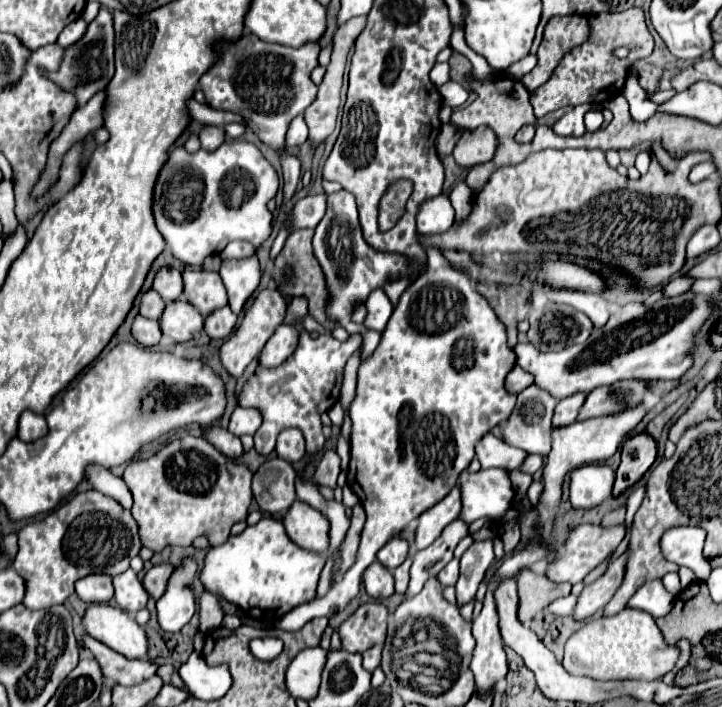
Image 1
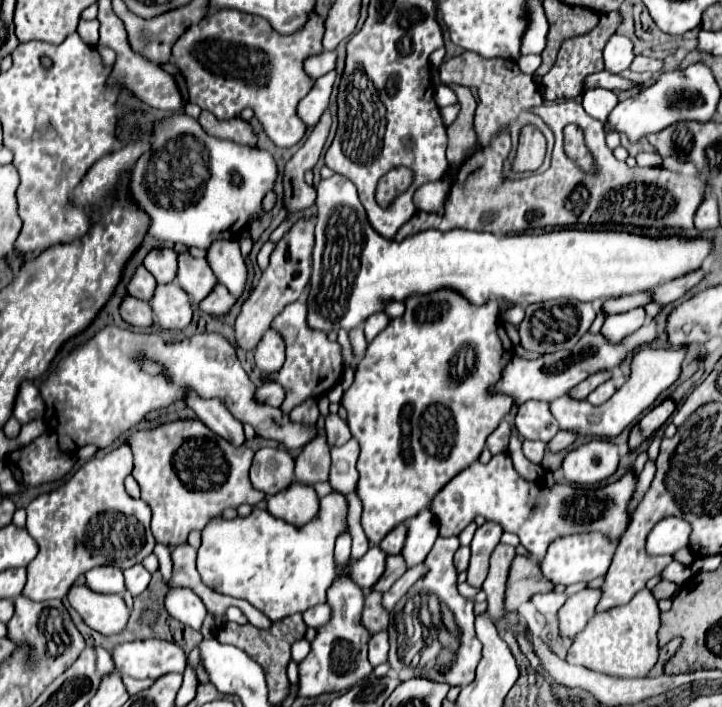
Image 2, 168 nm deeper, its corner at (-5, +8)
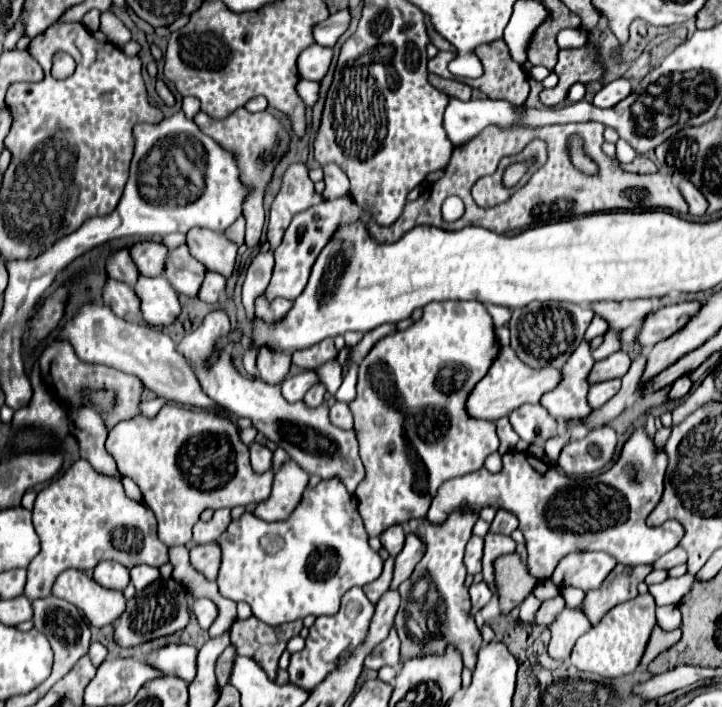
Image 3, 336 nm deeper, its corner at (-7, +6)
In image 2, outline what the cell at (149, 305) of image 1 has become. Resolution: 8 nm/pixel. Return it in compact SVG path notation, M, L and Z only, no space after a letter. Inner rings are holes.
M138 266L136 272L134 272L134 276L130 278L126 290L128 290L130 296L148 302L150 300L150 294L154 294L154 286L156 286L154 276L144 266Z

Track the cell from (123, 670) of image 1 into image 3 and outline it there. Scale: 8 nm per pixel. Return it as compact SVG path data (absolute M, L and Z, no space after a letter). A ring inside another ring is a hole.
M168 644L154 650L146 658L146 664L150 664L162 674L172 674L186 682L192 682L196 676L196 654L198 650L194 646Z

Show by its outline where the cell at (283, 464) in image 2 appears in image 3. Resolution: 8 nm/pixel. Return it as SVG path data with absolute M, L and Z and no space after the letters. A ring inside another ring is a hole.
M258 442L250 444L250 460L252 460L252 470L256 474L264 474L272 470L272 452Z

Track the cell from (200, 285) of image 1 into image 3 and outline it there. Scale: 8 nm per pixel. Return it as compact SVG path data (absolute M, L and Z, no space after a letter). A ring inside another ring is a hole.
M178 246L170 250L164 276L170 280L178 294L196 298L200 292L200 284L204 282L204 272L204 264L194 260L194 256L188 252L188 246Z

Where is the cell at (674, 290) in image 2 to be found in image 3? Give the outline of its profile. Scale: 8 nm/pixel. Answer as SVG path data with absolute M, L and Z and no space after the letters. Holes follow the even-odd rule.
M638 298L638 300L622 300L622 302L596 302L592 304L592 310L608 320L612 328L624 330L630 324L644 320L650 314L652 300L650 298Z

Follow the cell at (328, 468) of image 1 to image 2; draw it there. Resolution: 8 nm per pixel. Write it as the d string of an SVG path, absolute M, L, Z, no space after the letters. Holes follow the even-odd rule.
M338 414L326 416L326 434L328 434L328 442L334 442L334 444L348 442L352 436L348 430L348 422L342 420Z

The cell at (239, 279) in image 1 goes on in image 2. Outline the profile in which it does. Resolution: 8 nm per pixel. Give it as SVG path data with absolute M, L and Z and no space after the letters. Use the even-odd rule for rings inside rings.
M214 240L206 250L206 260L218 282L238 298L246 284L246 264L238 240Z

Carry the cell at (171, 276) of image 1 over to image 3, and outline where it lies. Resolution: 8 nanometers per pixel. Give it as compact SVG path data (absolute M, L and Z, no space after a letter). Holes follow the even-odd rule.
M140 242L130 250L130 254L142 276L160 276L164 272L168 246L160 242Z

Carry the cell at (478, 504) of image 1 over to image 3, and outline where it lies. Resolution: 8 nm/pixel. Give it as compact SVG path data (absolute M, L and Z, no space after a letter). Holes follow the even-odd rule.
M642 428L634 430L624 444L618 462L610 470L594 476L568 478L528 452L508 452L502 456L502 470L498 474L480 468L478 472L444 482L432 500L428 522L444 524L456 510L480 514L488 506L512 512L518 516L528 544L528 570L538 580L548 580L560 558L570 552L602 550L624 566L654 564L662 554L678 546L684 536L684 528L678 522L666 522L656 528L648 528L644 522L660 502L664 472L666 454L654 450L652 440Z

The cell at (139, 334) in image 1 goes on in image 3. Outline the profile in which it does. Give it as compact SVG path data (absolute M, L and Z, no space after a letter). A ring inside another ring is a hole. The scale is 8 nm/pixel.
M108 278L106 288L104 288L104 304L108 308L112 308L112 312L128 322L136 320L140 316L140 298L136 296L136 292L122 284L116 282L112 278Z

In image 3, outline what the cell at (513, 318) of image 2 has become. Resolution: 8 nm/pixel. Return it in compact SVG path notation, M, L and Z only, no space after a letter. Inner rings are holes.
M486 306L486 308L488 308L488 312L492 314L492 320L494 320L494 326L496 326L496 328L508 324L508 320L510 320L510 316L512 316L512 312L510 312L508 308L504 308L504 306Z

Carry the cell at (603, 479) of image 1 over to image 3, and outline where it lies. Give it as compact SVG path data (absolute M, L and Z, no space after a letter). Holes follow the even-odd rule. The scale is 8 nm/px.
M610 426L588 432L582 440L570 440L558 458L566 474L592 474L604 468L616 454L616 432Z

